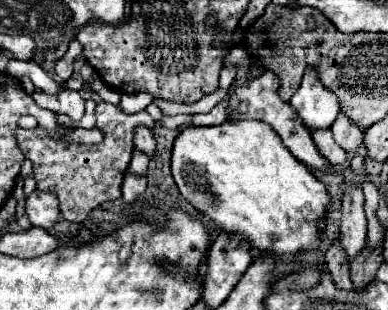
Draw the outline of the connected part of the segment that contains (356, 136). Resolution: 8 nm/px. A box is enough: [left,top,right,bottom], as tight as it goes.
[330,114,362,152]

